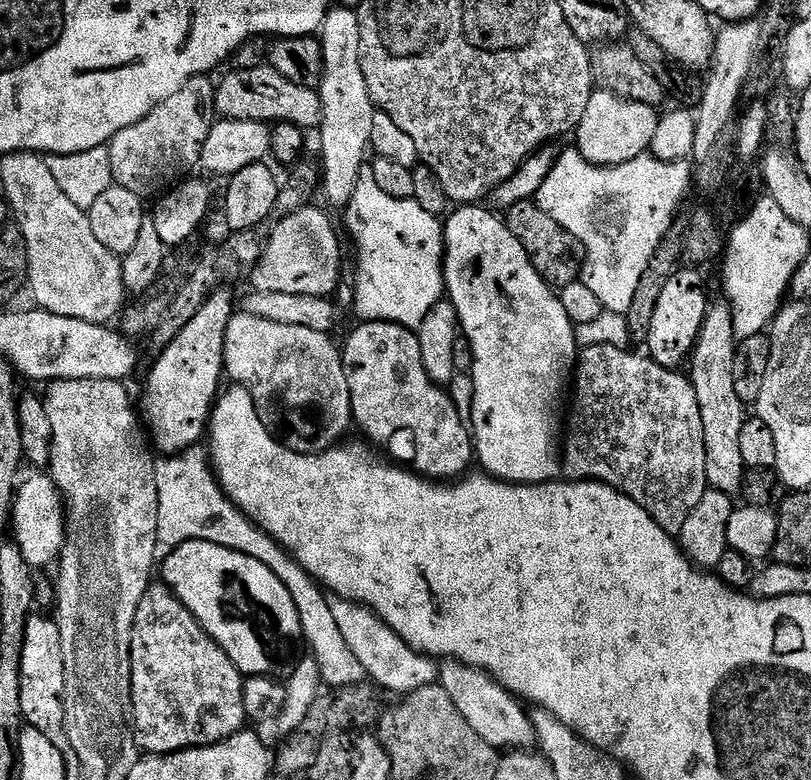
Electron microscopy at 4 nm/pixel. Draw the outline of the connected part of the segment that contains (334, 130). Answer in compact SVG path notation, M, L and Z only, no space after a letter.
M333 7L320 27L318 39L323 60L323 72L318 85L318 135L320 156L324 159L324 196L328 199L329 209L344 210L352 200L361 172L365 171L364 155L370 152L370 129L374 126L374 114L378 109L372 103L370 90L366 90L366 78L362 78L357 13L351 7Z

